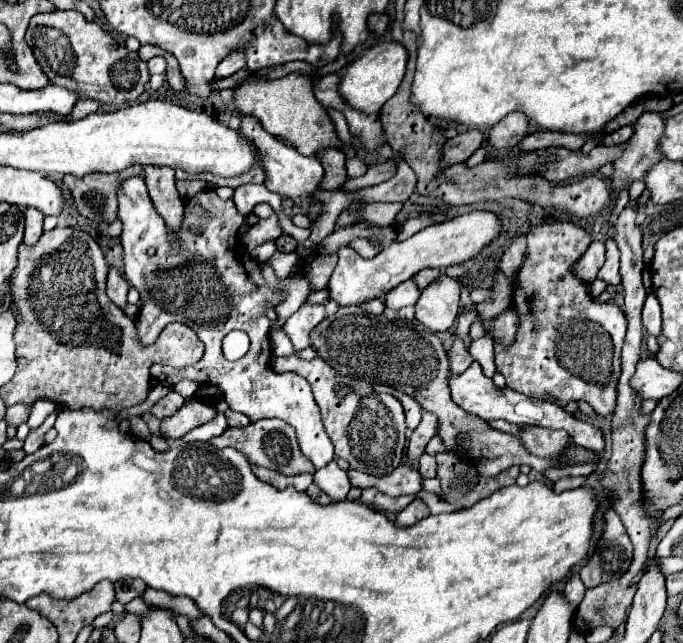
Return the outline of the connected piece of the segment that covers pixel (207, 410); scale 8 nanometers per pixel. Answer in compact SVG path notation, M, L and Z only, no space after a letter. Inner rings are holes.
M195 400L195 402L187 402L175 416L165 418L161 428L169 438L177 440L177 438L183 438L187 432L191 432L193 428L211 422L215 416L217 416L217 410L213 404Z

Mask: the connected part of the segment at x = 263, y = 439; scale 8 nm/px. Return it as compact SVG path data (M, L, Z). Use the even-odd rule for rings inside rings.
M263 418L259 422L249 424L247 428L227 428L221 436L213 438L211 444L215 444L217 448L225 448L225 446L233 446L237 450L241 450L255 466L263 466L263 468L271 468L277 470L285 476L295 476L295 474L303 474L303 472L315 472L313 464L301 454L299 446L297 446L297 438L295 438L295 430L285 424L279 418Z

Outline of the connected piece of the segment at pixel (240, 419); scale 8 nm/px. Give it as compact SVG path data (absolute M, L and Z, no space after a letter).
M228 409L225 412L225 417L230 427L245 427L250 423L250 420L247 418L247 416L231 409Z

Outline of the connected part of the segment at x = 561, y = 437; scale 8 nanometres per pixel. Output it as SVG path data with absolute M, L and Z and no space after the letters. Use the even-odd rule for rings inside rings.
M523 426L519 438L529 448L529 452L533 452L535 456L545 456L549 460L561 456L565 446L571 442L569 434L565 434L563 430L549 430L539 426Z

